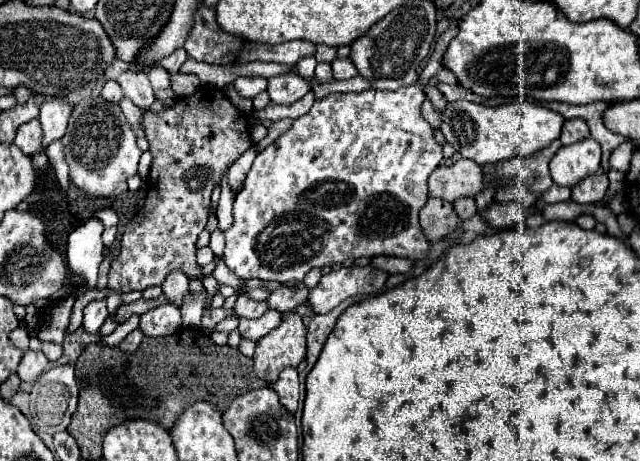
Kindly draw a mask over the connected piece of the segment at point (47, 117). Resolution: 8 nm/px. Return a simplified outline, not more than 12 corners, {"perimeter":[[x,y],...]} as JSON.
{"perimeter":[[45,97],[39,113],[43,147],[65,135],[73,105]]}

